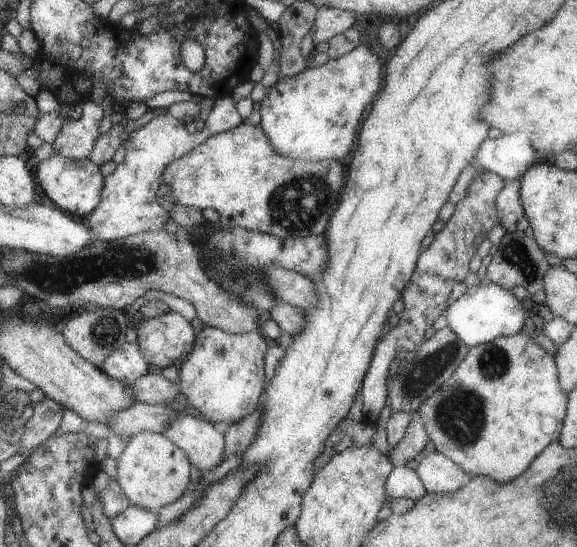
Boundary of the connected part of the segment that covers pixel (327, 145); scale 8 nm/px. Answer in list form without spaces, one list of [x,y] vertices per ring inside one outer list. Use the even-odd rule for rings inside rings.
[[[364,44],[317,67],[307,67],[296,76],[279,76],[261,100],[258,126],[283,157],[292,160],[340,160],[356,138],[360,114],[380,88],[382,66]]]

